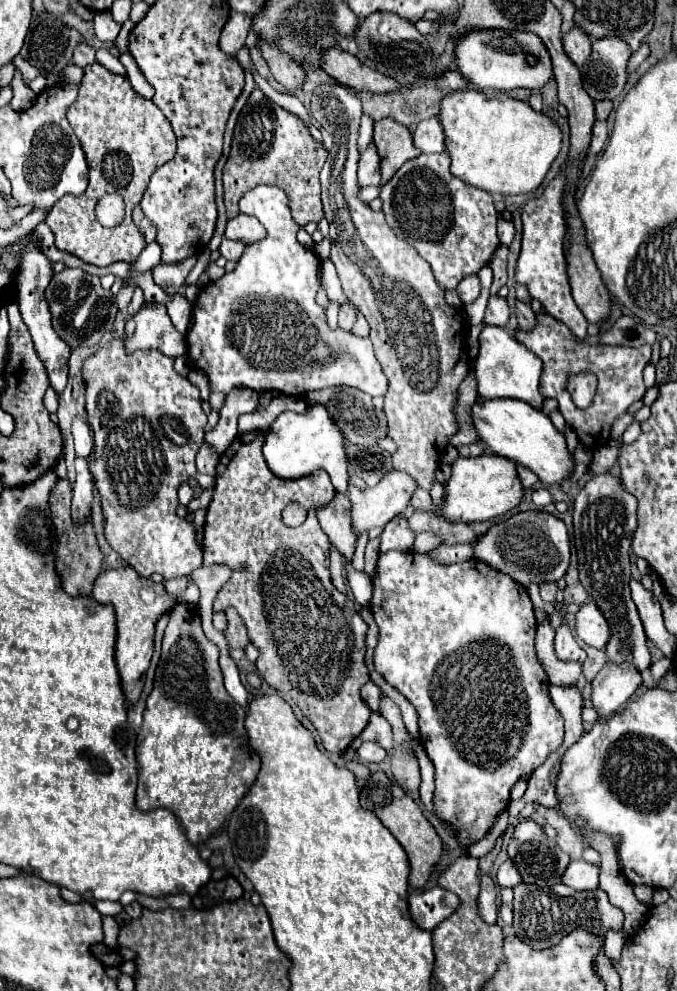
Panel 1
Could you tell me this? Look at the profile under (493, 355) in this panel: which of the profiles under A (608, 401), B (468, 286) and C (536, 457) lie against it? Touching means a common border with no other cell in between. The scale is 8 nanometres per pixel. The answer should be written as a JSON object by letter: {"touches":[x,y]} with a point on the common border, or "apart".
{"A":{"touches":[537,357]},"B":"apart","C":{"touches":[512,398]}}

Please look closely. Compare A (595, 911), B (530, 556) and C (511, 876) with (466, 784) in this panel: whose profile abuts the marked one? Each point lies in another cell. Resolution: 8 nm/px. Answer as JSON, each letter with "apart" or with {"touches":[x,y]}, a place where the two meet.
{"A":"apart","B":{"touches":[500,572]},"C":"apart"}

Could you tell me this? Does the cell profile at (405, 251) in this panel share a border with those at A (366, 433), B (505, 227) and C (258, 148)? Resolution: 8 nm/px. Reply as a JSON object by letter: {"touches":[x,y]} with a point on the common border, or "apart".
{"A":{"touches":[386,422]},"B":"apart","C":{"touches":[320,186]}}

